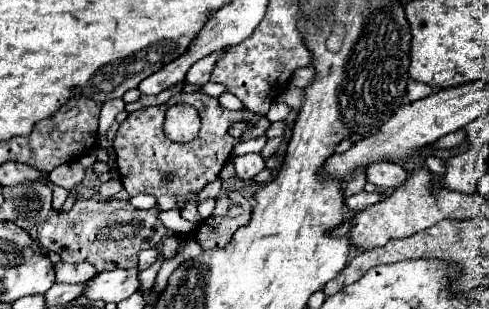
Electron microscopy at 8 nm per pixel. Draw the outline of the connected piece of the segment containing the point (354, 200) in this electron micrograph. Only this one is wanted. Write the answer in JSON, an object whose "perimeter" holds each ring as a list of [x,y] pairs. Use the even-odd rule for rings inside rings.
{"perimeter":[[[362,191],[362,193],[350,195],[350,197],[346,199],[346,205],[348,205],[348,207],[354,211],[354,213],[358,213],[358,211],[366,209],[368,205],[378,203],[378,201],[382,201],[382,197],[380,197],[378,193],[366,193],[366,191]]]}

